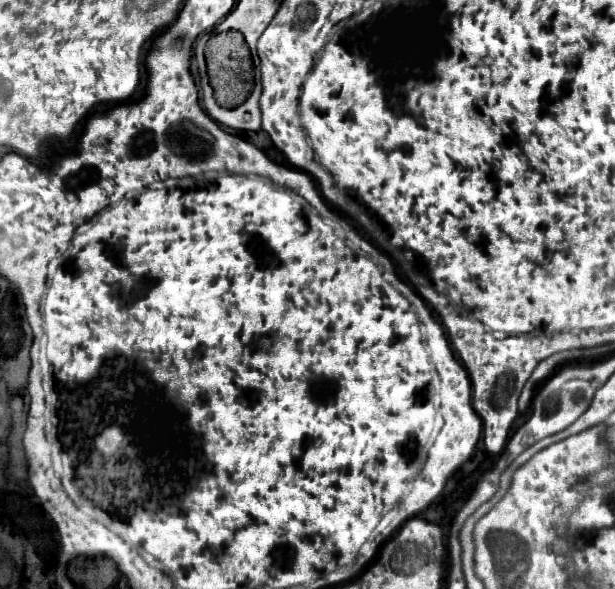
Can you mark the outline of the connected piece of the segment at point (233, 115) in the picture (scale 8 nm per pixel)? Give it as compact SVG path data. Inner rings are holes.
M254 90L244 104L232 110L224 110L222 106L216 104L214 94L202 94L202 106L214 118L216 122L230 126L234 130L256 130L254 126L260 124L260 90Z

